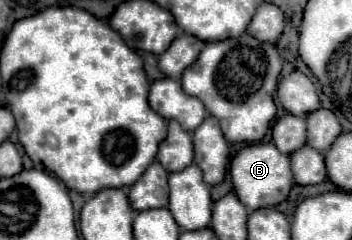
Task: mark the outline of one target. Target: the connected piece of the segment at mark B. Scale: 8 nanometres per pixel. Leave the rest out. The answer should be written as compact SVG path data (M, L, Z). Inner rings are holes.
M253 143L253 145L243 147L231 159L229 173L231 173L233 189L239 197L239 201L243 201L243 205L249 207L251 211L261 209L261 207L273 207L281 201L285 201L289 195L289 189L293 185L289 157L283 157L283 153L279 153L279 149L275 149L275 145L271 145L271 143Z

